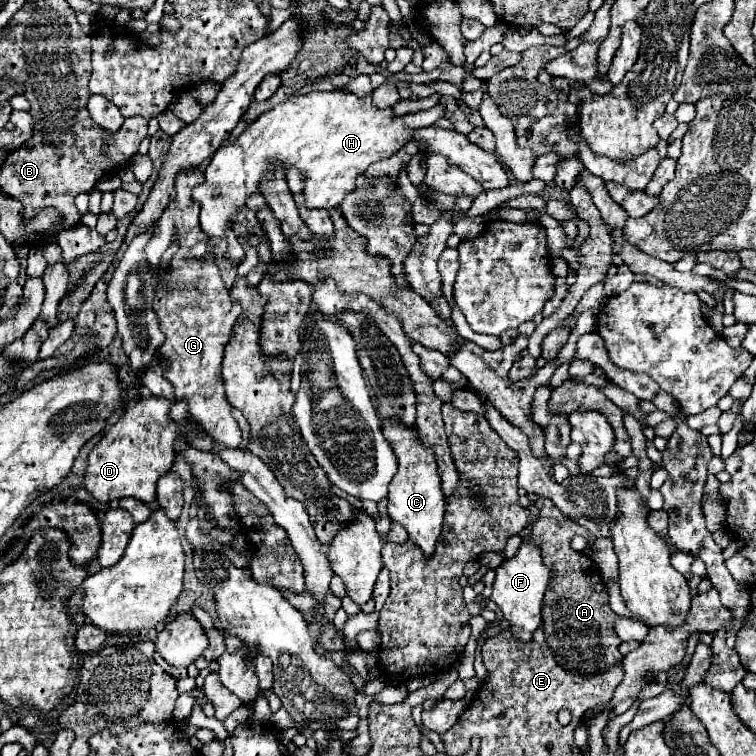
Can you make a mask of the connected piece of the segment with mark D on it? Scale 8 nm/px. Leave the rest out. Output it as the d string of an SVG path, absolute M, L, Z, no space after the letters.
M148 396L130 404L122 418L92 448L86 468L86 490L100 502L132 496L140 502L156 500L156 482L176 460L174 442L178 438L176 422L168 416L170 400L164 396Z

